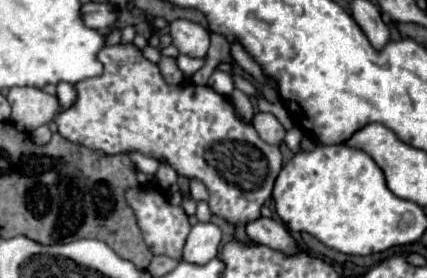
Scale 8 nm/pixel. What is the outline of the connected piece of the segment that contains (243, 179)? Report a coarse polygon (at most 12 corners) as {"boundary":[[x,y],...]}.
{"boundary":[[132,43],[98,53],[58,133],[140,151],[258,219],[282,169],[224,95],[170,87]]}

